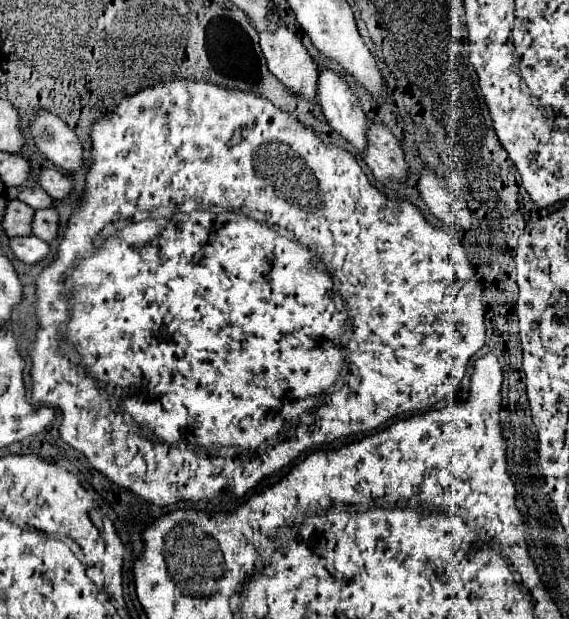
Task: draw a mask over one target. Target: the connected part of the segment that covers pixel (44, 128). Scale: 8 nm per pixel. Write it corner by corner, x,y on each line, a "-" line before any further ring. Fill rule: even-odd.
38,110
34,122
30,124
30,134
36,146
46,154
54,166
76,174
84,166
82,142
72,128
68,128
58,116

